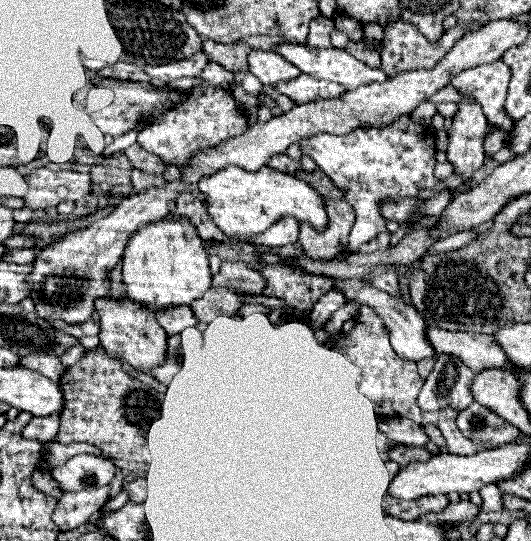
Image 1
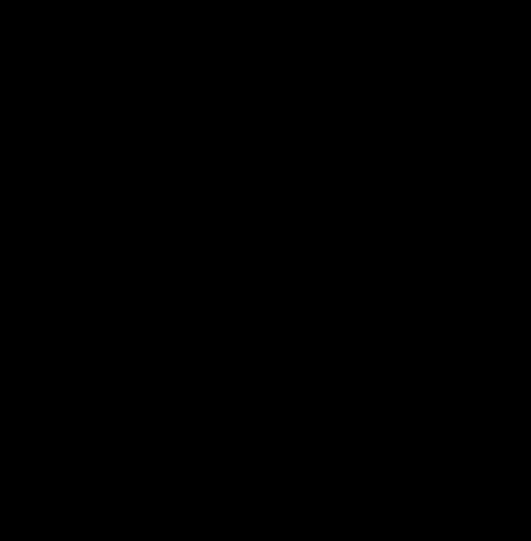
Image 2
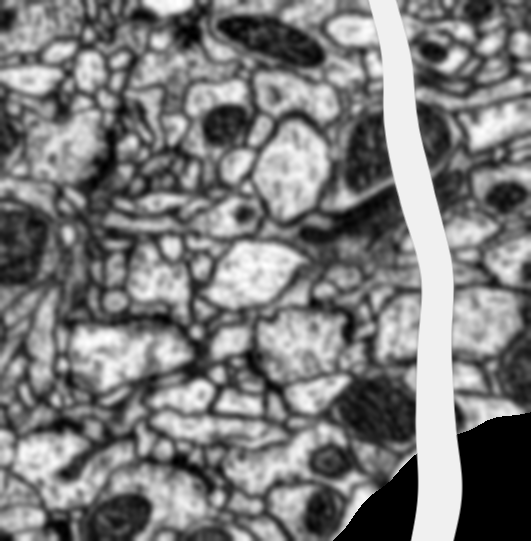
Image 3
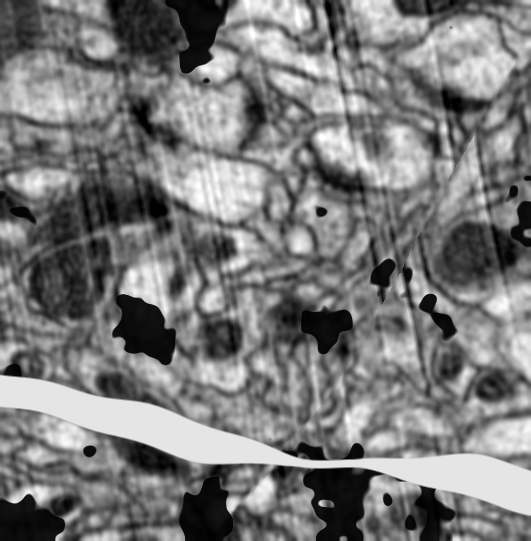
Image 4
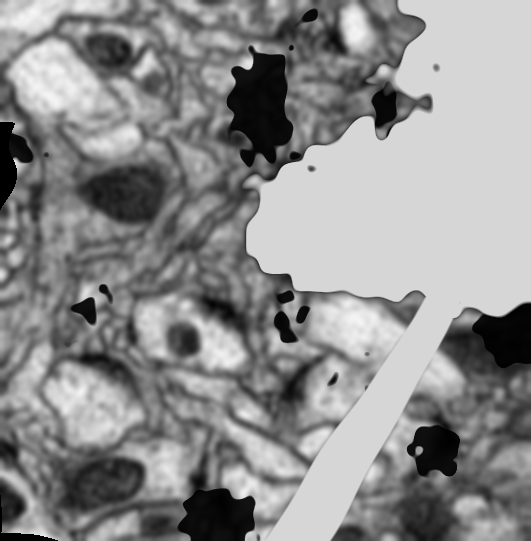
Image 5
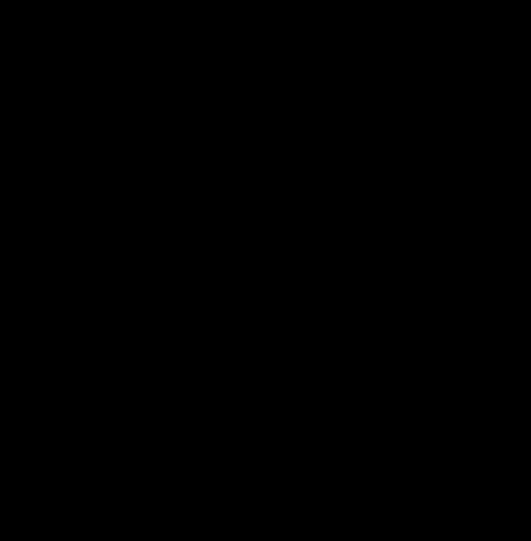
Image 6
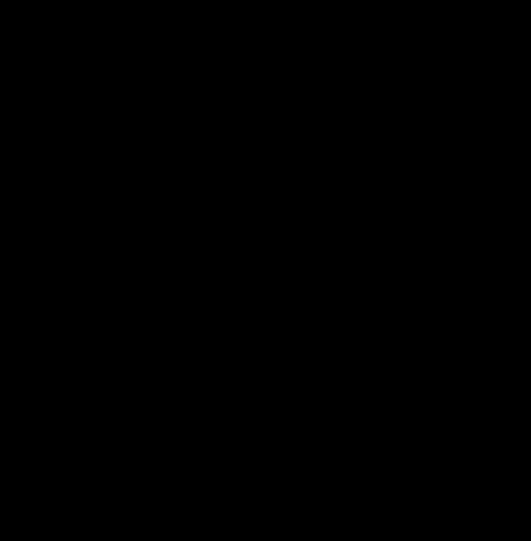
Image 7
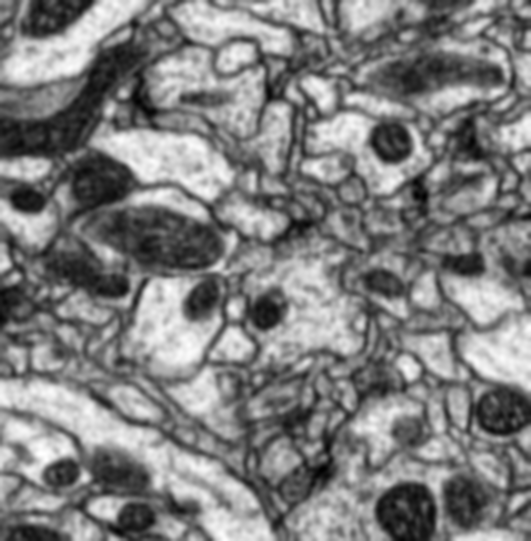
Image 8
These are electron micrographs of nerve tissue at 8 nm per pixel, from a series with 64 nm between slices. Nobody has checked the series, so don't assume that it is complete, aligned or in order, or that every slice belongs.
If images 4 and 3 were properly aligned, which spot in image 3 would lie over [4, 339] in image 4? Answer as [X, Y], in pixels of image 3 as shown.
[458, 69]

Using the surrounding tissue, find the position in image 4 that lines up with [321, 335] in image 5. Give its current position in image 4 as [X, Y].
[245, 171]

